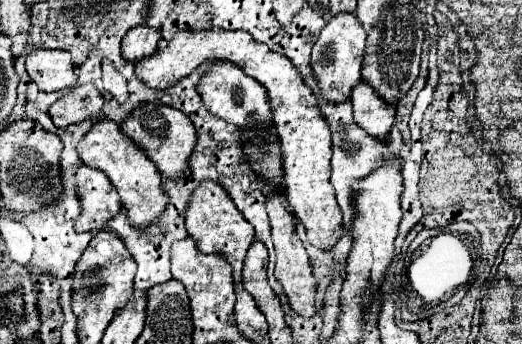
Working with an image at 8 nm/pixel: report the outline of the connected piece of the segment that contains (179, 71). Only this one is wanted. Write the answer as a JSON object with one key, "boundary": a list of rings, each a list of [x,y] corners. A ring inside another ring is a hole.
{"boundary":[[[202,30],[202,32],[178,32],[164,50],[154,56],[136,62],[134,72],[140,82],[152,88],[166,88],[174,82],[192,74],[206,60],[230,60],[242,70],[256,78],[262,86],[266,86],[270,96],[270,106],[274,114],[274,128],[280,138],[282,148],[282,164],[284,164],[284,190],[290,206],[294,208],[294,216],[304,224],[308,242],[318,248],[330,248],[342,236],[342,212],[334,198],[334,188],[330,184],[330,156],[332,156],[332,140],[330,128],[326,126],[324,116],[316,108],[316,98],[312,90],[302,82],[298,70],[290,64],[282,54],[270,52],[266,44],[256,42],[244,30]]]}

